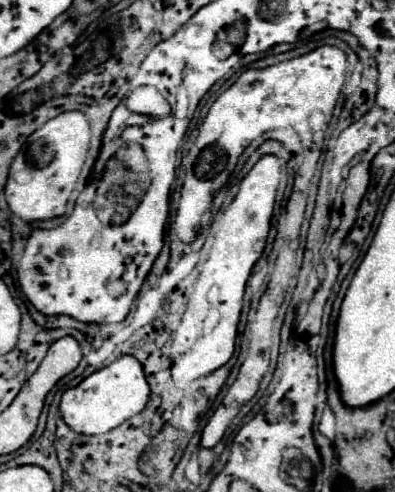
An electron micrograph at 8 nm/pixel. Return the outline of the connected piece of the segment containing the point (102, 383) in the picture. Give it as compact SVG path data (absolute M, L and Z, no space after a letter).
M121 356L109 366L87 376L79 386L69 388L61 398L63 422L79 434L105 434L131 416L139 414L149 400L149 384L143 374L143 366L133 356Z

